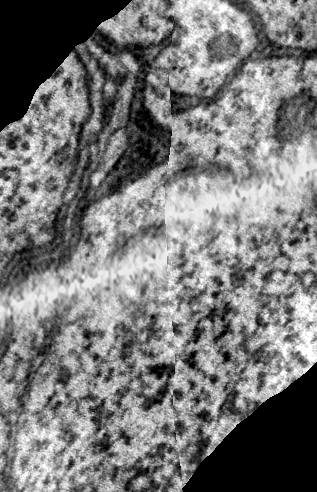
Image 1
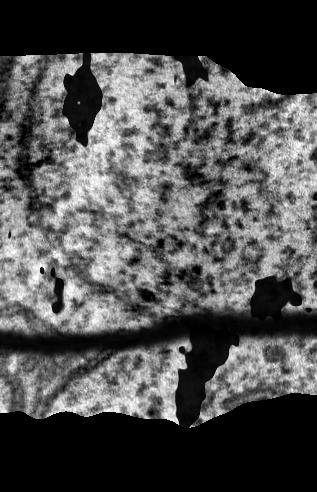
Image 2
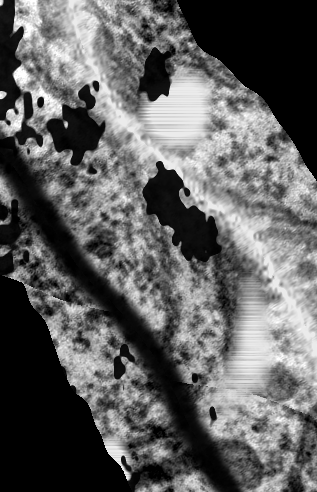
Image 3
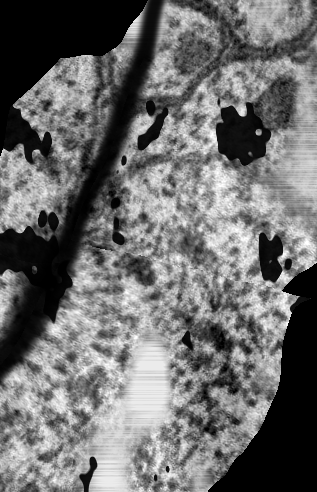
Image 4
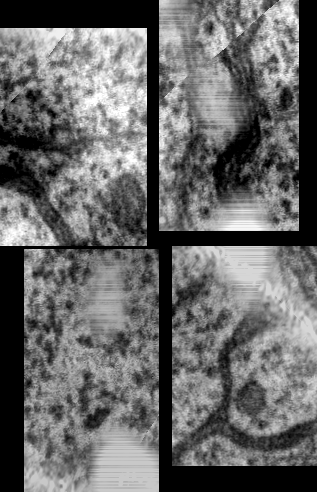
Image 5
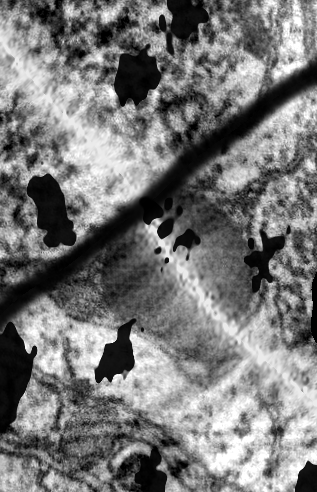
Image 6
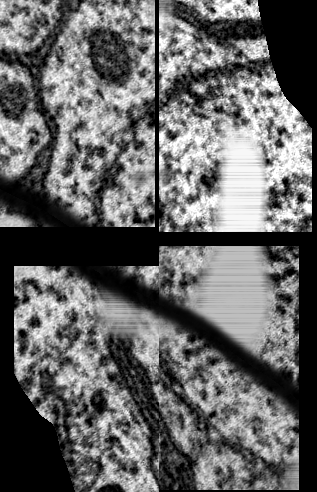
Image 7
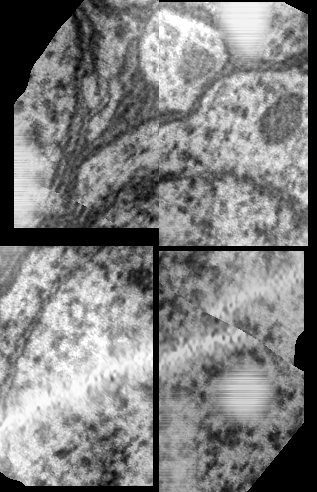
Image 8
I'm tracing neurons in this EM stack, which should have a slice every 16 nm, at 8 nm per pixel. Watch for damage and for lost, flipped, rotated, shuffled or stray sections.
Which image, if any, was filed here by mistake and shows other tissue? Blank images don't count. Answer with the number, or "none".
6

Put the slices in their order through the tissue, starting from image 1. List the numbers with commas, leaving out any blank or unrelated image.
1, 5, 7, 2, 3, 8, 4

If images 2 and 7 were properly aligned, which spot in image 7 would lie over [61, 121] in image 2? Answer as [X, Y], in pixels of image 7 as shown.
[242, 100]

